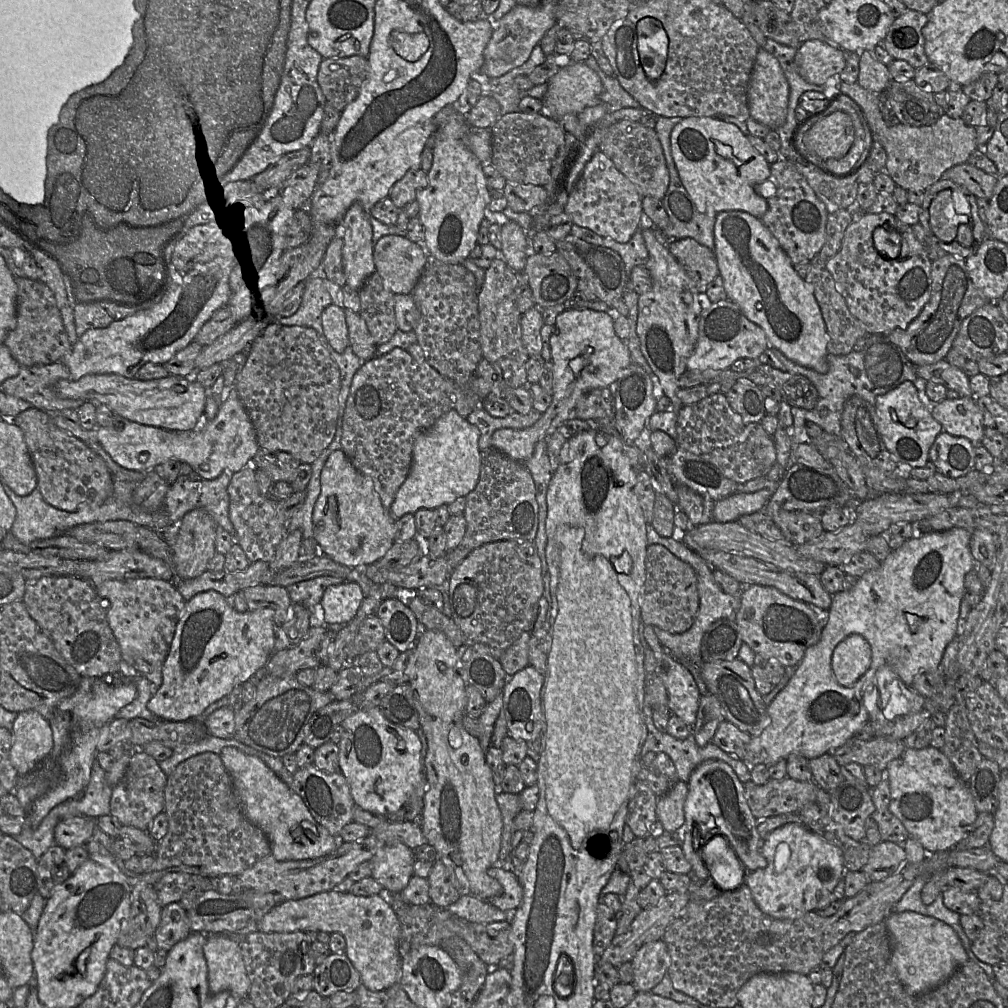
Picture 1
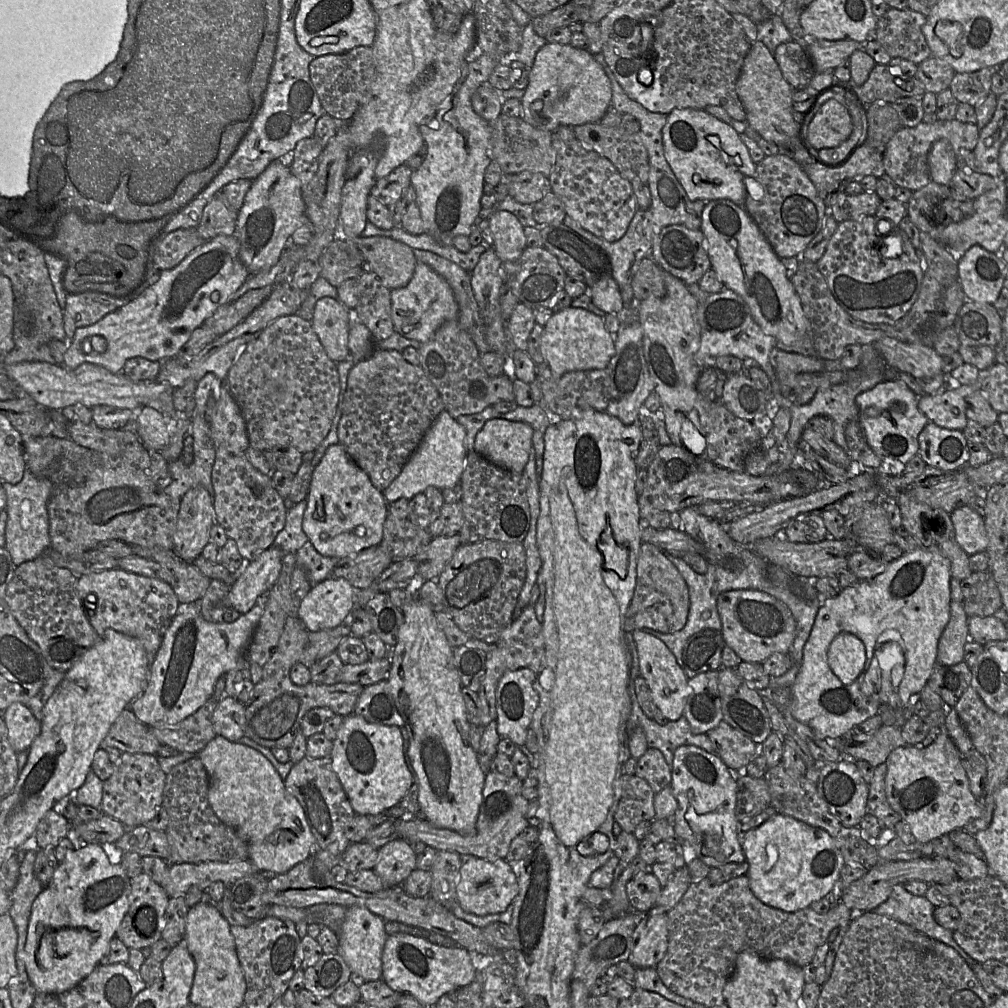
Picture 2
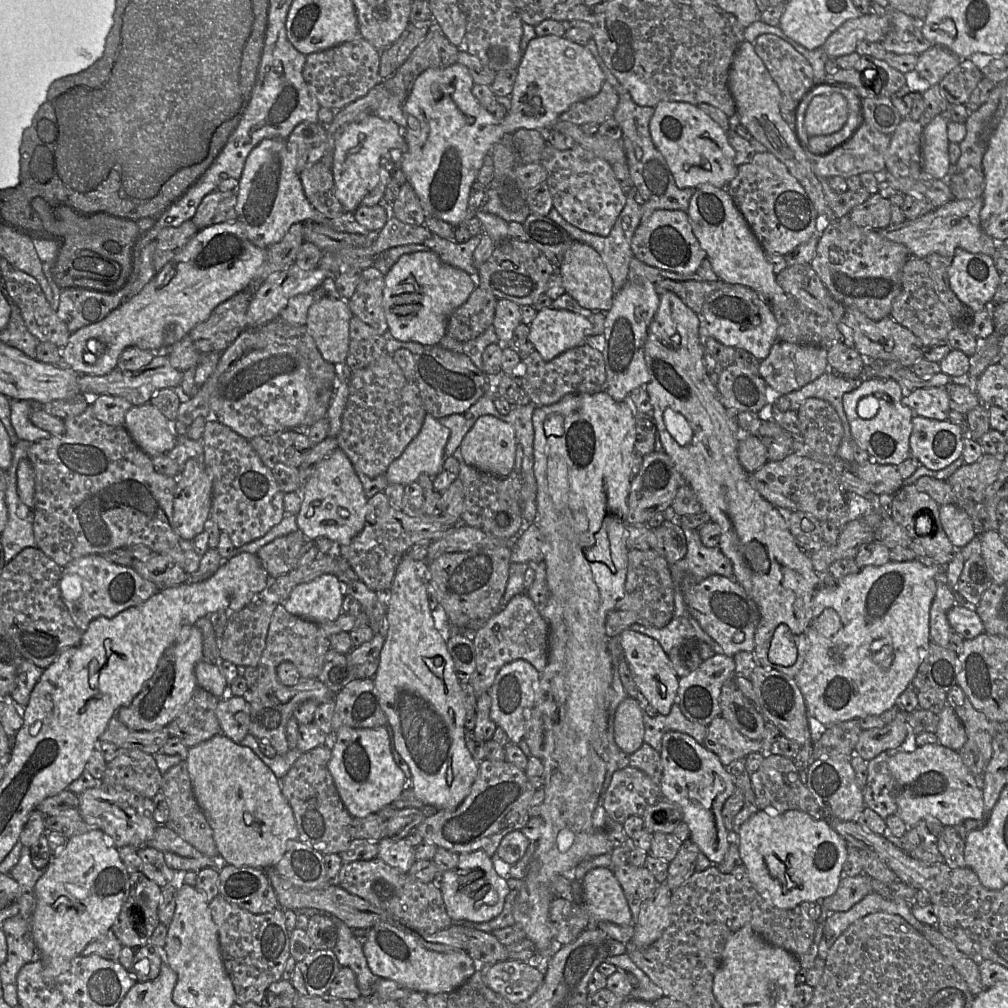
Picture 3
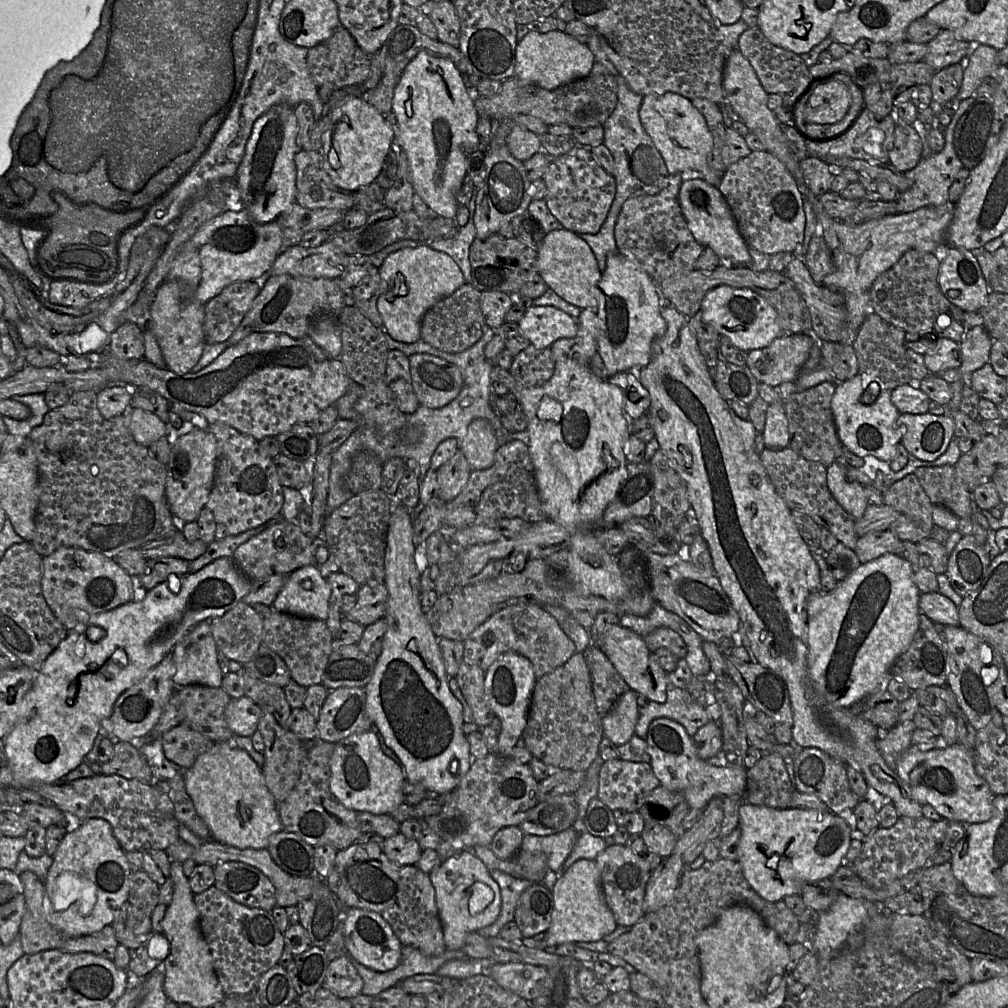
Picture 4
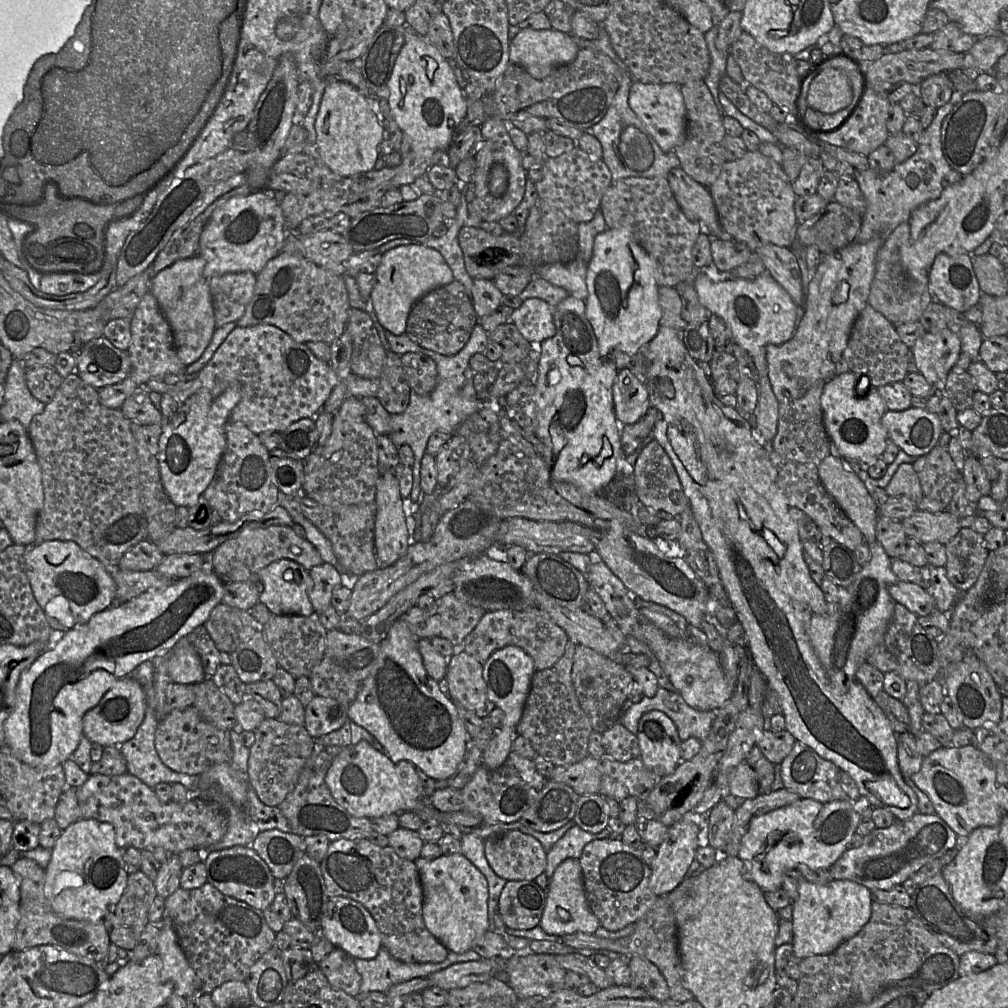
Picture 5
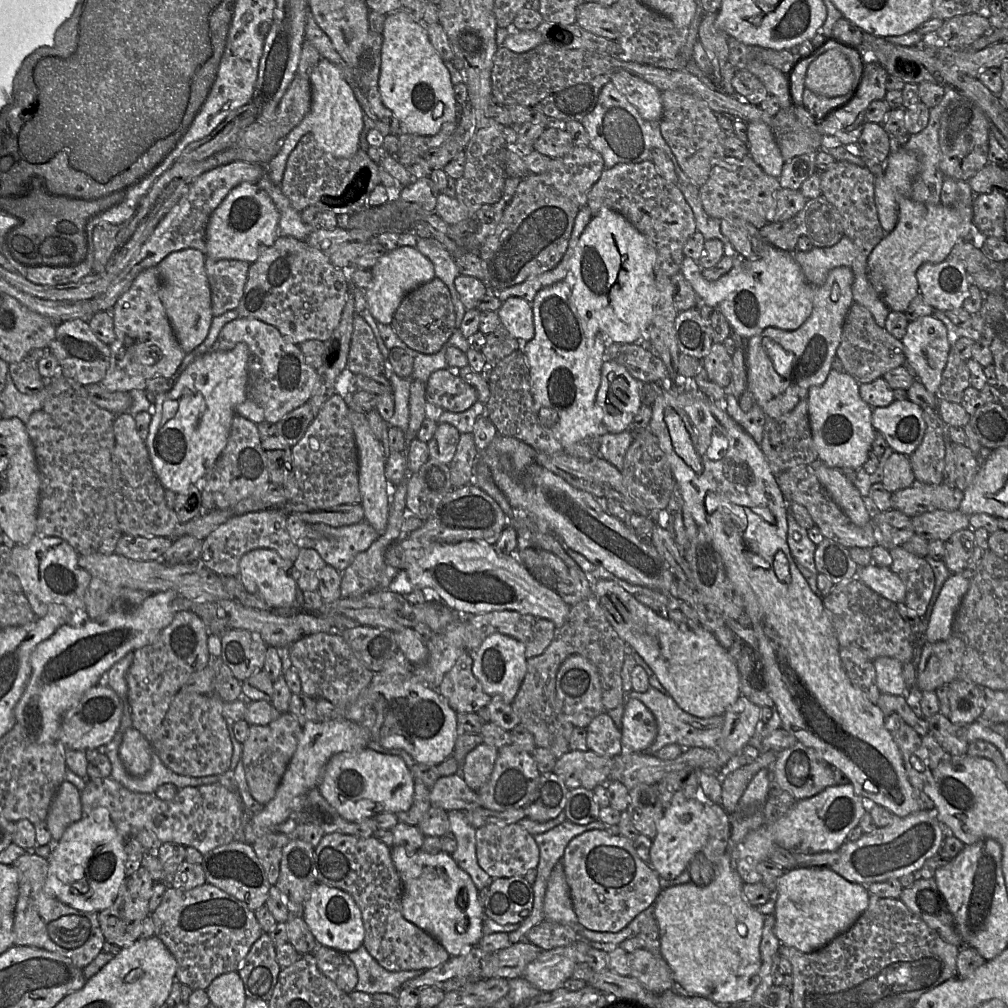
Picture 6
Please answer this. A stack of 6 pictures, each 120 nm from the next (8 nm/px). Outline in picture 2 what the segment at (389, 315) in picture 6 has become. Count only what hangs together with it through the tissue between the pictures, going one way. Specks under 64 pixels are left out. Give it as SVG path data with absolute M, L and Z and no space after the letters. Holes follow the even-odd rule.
M417 262L406 286L391 290L394 331L408 339L427 342L444 322L458 319L458 312L458 303L448 282L423 262Z

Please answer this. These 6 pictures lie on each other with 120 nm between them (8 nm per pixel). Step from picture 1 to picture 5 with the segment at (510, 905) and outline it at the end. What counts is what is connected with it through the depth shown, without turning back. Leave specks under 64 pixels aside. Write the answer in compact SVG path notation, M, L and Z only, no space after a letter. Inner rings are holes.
M461 853L441 855L433 860L419 857L414 863L418 869L423 888L422 916L427 929L448 951L464 953L472 950L472 947L490 929L488 918L489 891L485 876Z

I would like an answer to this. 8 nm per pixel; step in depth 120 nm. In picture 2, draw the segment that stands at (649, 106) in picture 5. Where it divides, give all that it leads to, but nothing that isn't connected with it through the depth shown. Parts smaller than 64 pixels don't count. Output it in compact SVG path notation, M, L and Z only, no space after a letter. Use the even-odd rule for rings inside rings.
M674 109L667 115L662 137L665 158L690 200L726 199L744 206L746 180L754 177L756 163L731 125L705 110Z

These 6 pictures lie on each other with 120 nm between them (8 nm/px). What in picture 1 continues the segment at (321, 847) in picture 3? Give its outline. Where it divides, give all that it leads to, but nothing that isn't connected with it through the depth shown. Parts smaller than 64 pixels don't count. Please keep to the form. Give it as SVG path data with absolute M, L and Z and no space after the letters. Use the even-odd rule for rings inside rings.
M313 764L299 768L293 774L291 790L298 794L312 817L332 836L339 837L342 828L353 821L355 803L348 782L342 773L327 773Z

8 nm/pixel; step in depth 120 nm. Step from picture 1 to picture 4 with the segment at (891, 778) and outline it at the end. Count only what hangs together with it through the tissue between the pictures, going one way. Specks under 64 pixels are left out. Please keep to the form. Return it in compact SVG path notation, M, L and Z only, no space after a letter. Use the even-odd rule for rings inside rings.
M960 743L927 751L911 745L898 759L897 774L908 784L918 803L931 805L942 818L973 824L993 816L995 795L986 780L976 773L973 751Z

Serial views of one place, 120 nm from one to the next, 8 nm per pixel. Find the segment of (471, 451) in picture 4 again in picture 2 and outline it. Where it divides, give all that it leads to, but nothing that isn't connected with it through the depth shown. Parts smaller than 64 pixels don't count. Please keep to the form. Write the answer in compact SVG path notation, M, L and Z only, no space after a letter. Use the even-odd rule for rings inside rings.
M488 420L477 433L475 451L510 472L521 474L532 450L533 429L521 422Z

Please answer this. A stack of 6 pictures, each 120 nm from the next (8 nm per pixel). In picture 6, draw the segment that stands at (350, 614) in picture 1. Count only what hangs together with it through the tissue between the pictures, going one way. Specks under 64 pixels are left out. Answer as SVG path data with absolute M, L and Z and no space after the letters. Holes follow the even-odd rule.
M256 549L243 555L237 578L249 593L261 598L273 611L302 609L302 591L293 577L293 561L283 559L274 550Z

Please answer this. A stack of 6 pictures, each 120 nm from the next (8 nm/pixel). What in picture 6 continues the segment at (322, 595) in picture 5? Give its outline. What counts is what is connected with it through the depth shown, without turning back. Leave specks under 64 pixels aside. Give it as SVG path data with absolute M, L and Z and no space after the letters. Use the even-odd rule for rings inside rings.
M301 548L293 561L293 577L301 591L317 591L318 573L327 564L319 553L312 549Z

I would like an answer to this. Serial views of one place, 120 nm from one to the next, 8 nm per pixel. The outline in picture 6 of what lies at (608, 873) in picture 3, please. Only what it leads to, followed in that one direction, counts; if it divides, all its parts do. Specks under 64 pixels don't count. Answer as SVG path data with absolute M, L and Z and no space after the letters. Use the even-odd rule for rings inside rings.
M561 862L554 866L548 878L544 899L544 914L547 921L570 927L579 925Z

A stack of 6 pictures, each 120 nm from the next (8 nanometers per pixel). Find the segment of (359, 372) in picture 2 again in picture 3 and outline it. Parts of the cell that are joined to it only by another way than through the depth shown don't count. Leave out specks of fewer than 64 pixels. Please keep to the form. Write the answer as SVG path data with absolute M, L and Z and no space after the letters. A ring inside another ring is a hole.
M387 354L372 366L351 373L348 400L337 437L339 447L347 454L356 472L362 472L371 478L386 474L391 462L403 453L419 433L426 414L417 383L408 381L392 354Z

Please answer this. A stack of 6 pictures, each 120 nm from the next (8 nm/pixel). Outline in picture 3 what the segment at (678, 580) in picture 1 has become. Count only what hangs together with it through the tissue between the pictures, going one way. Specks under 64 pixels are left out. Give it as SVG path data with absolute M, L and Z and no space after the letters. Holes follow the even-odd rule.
M629 550L625 594L609 611L605 633L608 633L609 637L619 637L633 624L656 628L665 627L674 615L676 588L671 566L662 555L654 550Z

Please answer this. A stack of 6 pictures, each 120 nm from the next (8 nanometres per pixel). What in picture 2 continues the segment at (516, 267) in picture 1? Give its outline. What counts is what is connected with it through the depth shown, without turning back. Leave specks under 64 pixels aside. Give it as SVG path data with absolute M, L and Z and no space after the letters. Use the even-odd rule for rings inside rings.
M498 211L489 218L493 248L502 262L518 259L527 247L524 226L508 211Z

